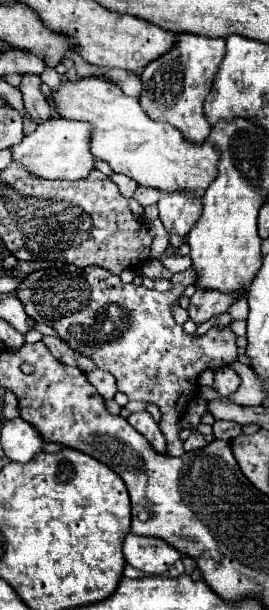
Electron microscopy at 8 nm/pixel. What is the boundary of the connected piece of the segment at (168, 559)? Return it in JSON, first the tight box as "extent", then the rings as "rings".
{"extent":[123,533,181,575],"rings":[[[129,533],[123,543],[123,555],[129,565],[141,569],[147,575],[161,575],[167,571],[181,553],[159,537],[143,537]]]}

